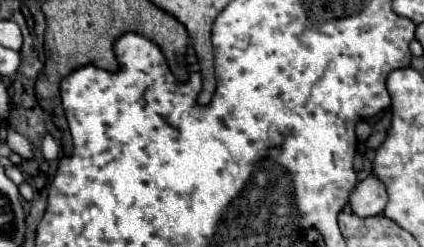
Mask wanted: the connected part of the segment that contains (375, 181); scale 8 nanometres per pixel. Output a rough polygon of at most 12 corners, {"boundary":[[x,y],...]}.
{"boundary":[[374,174],[350,194],[356,216],[382,214],[386,186]]}

